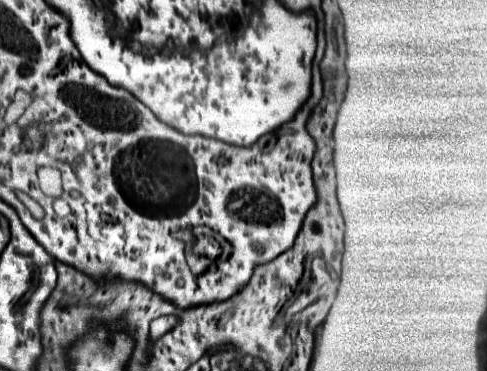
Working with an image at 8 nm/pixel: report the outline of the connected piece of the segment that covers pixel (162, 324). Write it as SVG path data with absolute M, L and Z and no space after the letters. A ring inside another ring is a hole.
M162 316L162 318L156 318L152 324L150 324L150 345L152 345L162 334L168 332L168 328L172 328L176 324L176 318L174 316Z

